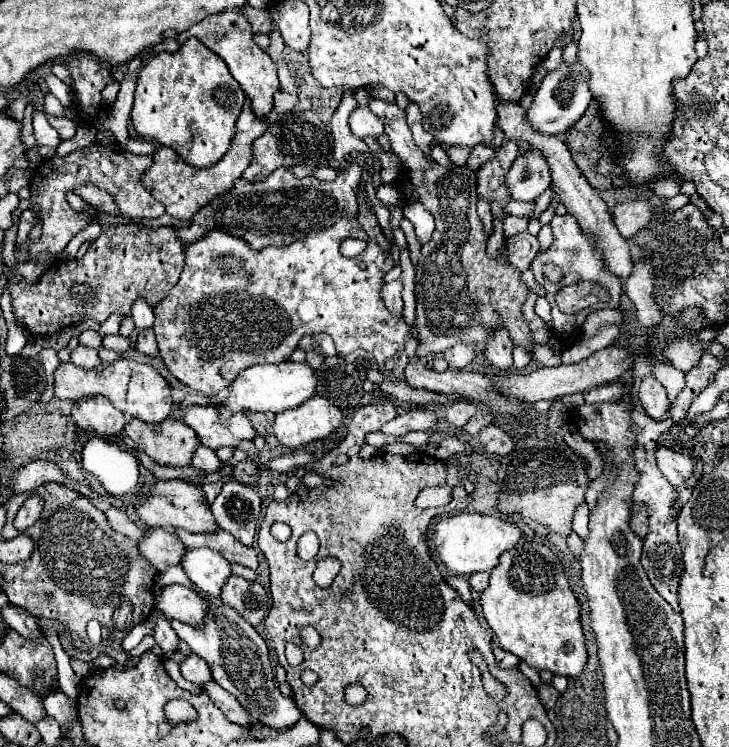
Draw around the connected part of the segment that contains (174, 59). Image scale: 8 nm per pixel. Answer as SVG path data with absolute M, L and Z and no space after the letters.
M189 39L179 47L177 53L159 53L139 71L131 121L139 139L151 139L157 145L175 149L189 165L209 167L229 151L231 137L235 135L235 121L243 105L245 91L233 79L225 61L207 49L199 39Z

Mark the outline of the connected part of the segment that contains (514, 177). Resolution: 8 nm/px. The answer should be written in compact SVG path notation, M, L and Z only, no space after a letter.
M531 151L525 157L517 157L513 161L513 165L511 165L511 171L505 177L505 183L507 183L509 193L511 193L513 199L517 199L517 201L533 201L533 199L537 199L551 185L551 169L549 169L549 165L545 161L545 155L537 153L537 151L535 153Z

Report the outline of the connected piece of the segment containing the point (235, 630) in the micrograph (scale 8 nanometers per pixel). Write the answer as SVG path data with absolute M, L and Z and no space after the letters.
M173 565L165 573L159 573L157 583L161 587L167 587L171 583L179 583L179 585L195 589L199 593L199 597L205 599L207 615L203 619L203 627L191 627L181 621L171 621L171 627L175 629L179 639L183 639L191 647L193 653L197 653L199 657L203 657L207 661L207 665L213 673L213 679L225 691L235 695L237 701L247 709L247 713L253 719L257 719L259 723L263 723L271 729L293 727L301 719L303 713L297 709L297 705L291 697L283 697L281 691L277 689L275 675L273 675L271 661L269 661L269 649L267 649L263 637L255 631L255 627L249 625L233 607L201 593L201 589L197 589L197 585L193 585L189 581L189 577L185 575L185 571L179 565Z

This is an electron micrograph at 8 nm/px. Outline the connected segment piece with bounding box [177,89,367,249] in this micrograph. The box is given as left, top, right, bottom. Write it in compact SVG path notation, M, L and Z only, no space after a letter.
M345 89L341 105L337 107L330 127L335 139L335 159L341 163L337 169L337 179L327 183L321 179L297 179L289 169L275 169L265 181L249 183L245 179L237 179L233 191L213 199L205 209L201 209L195 217L191 227L177 229L177 237L189 245L201 239L209 229L223 229L235 237L245 239L253 249L263 249L269 245L289 245L295 239L305 237L309 231L327 229L327 219L337 219L339 213L349 213L351 217L357 215L357 197L355 189L359 185L359 177L363 169L357 163L347 163L351 151L367 151L367 145L353 137L349 131L349 115L357 109L353 99L353 91Z

